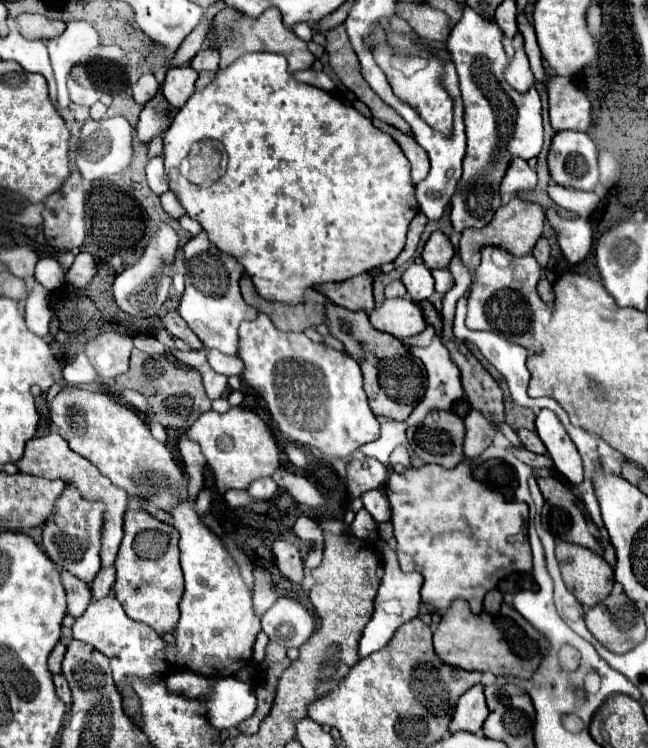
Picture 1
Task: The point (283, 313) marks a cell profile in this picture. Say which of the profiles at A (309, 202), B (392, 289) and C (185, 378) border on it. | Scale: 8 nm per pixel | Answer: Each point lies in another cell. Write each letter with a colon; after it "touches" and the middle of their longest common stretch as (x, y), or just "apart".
A: touches (270, 299)
B: apart
C: apart

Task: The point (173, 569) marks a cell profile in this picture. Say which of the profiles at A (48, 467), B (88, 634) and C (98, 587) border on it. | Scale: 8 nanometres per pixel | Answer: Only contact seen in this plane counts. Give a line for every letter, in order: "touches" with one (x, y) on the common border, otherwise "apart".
A: touches (122, 530)
B: touches (182, 574)
C: touches (115, 579)

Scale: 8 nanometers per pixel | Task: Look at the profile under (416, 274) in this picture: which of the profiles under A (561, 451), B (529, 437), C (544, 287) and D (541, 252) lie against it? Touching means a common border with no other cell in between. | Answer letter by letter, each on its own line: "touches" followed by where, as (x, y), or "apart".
A: apart
B: apart
C: apart
D: apart

